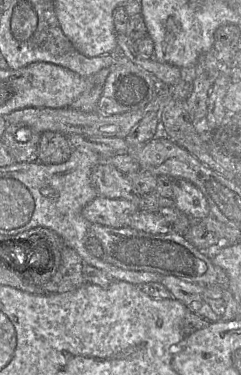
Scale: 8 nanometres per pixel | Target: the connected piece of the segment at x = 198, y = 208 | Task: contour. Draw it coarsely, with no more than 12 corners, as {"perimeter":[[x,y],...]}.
{"perimeter":[[172,184],[177,210],[193,220],[210,215],[206,198],[194,184]]}

